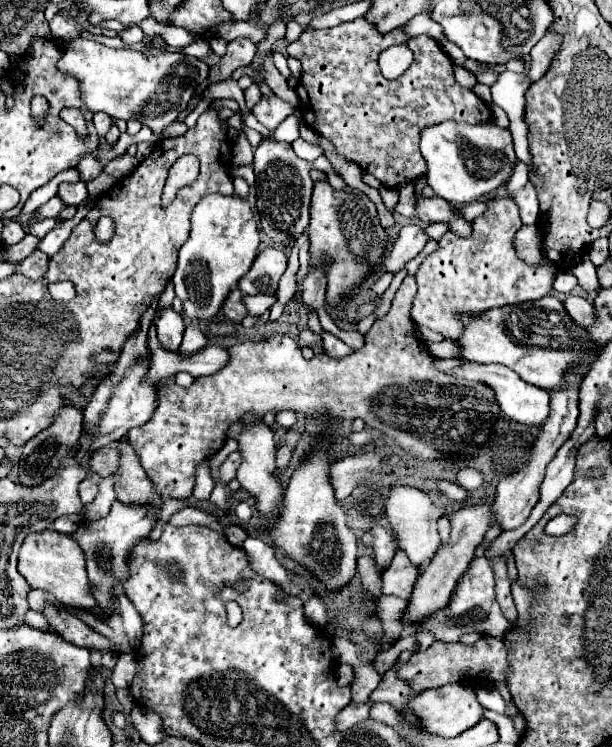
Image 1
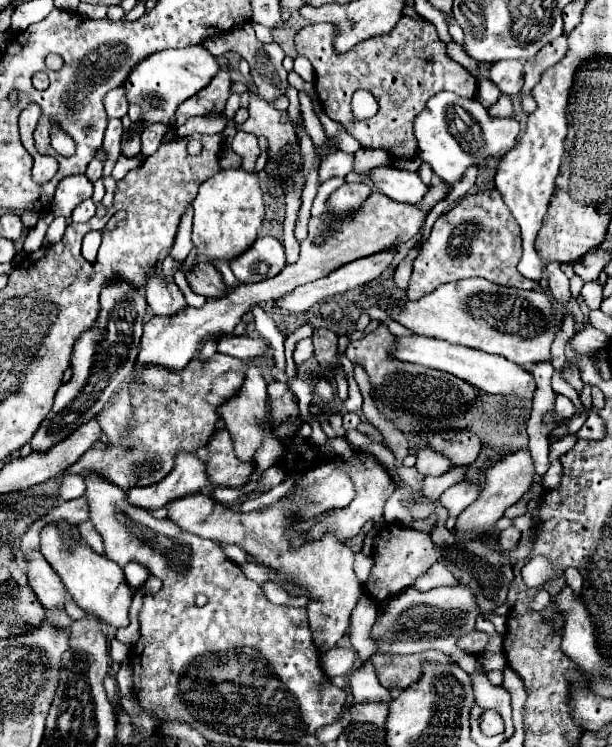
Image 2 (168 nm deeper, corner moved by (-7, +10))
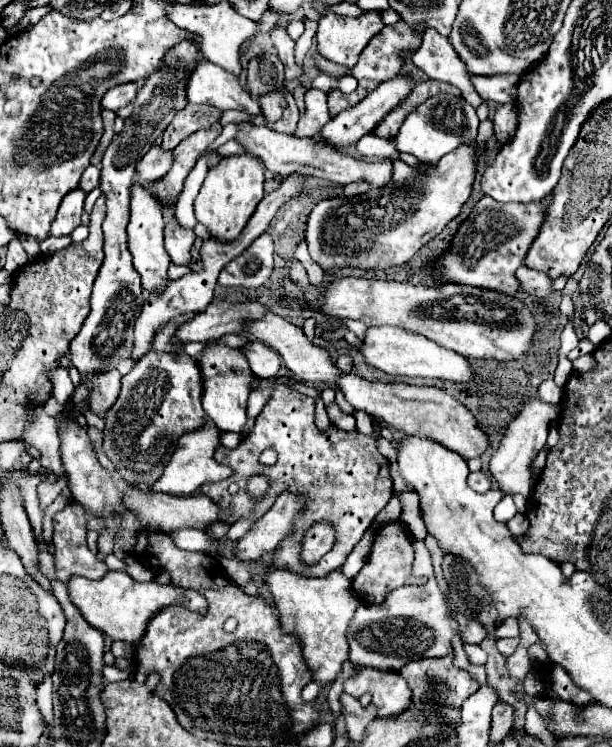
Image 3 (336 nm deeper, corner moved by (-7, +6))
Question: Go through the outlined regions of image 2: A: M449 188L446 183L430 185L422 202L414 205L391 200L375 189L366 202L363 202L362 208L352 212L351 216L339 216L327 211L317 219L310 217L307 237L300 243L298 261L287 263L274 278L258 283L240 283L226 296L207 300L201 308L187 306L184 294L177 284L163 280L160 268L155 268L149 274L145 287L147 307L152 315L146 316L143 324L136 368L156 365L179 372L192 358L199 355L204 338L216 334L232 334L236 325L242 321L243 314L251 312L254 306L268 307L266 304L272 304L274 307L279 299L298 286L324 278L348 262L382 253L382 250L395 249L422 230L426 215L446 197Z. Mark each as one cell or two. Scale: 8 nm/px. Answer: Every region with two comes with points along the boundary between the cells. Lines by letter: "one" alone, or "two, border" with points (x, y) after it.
A: two, border (187, 307), (169, 316), (152, 315)

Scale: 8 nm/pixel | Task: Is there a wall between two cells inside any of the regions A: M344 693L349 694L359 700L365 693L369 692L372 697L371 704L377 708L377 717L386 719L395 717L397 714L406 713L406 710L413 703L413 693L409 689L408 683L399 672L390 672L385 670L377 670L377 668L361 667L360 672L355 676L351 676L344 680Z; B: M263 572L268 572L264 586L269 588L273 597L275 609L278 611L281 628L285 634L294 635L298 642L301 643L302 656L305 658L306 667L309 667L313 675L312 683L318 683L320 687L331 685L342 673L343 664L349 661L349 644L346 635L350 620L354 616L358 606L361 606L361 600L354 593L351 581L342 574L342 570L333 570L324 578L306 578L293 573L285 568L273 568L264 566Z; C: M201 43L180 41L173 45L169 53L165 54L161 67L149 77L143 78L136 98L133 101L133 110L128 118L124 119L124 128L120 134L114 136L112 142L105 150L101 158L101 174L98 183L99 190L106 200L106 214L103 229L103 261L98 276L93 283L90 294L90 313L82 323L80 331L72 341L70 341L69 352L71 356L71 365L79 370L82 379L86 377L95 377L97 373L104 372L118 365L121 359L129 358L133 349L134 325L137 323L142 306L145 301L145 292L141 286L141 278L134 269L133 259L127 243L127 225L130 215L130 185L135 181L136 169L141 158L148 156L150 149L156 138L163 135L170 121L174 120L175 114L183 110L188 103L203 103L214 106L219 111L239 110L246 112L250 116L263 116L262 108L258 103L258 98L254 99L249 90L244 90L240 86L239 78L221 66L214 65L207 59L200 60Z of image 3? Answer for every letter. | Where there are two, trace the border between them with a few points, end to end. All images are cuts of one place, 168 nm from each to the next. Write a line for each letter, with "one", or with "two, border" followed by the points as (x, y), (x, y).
A: one
B: one
C: two, border (200, 60), (186, 80), (185, 92), (188, 102)

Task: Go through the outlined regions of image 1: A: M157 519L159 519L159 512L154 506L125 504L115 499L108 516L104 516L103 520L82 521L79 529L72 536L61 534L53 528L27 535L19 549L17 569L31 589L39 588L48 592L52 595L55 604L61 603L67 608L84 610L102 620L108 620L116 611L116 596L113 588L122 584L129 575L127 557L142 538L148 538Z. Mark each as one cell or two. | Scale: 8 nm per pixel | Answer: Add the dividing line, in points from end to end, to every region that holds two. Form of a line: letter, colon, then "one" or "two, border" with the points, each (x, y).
A: two, border (72, 536), (84, 555), (85, 569), (91, 585), (92, 596), (100, 604), (114, 605)

